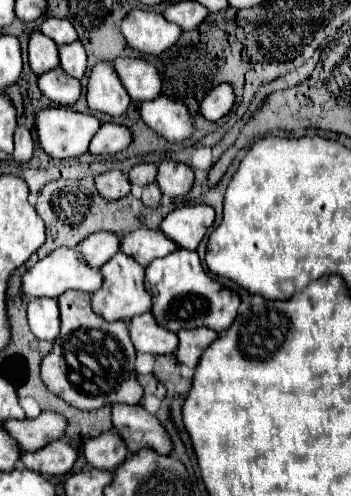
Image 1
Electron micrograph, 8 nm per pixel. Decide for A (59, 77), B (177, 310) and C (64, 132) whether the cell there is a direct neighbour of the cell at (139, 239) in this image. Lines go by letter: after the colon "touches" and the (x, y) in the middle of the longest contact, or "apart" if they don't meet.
A: apart
B: touches (161, 257)
C: apart

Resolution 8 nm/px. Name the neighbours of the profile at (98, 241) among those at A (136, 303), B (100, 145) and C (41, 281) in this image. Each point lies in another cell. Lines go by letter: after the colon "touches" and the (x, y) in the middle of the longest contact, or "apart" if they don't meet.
A: touches (109, 259)
B: apart
C: touches (84, 259)

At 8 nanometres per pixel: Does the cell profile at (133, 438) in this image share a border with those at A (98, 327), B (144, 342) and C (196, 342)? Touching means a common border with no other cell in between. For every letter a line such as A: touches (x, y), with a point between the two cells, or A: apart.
A: touches (126, 403)
B: apart
C: apart

